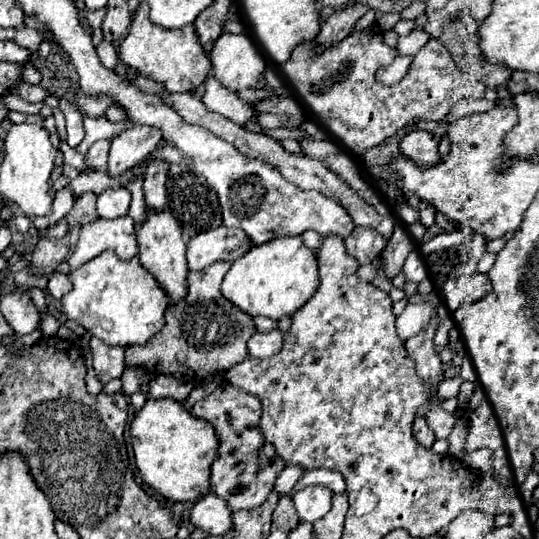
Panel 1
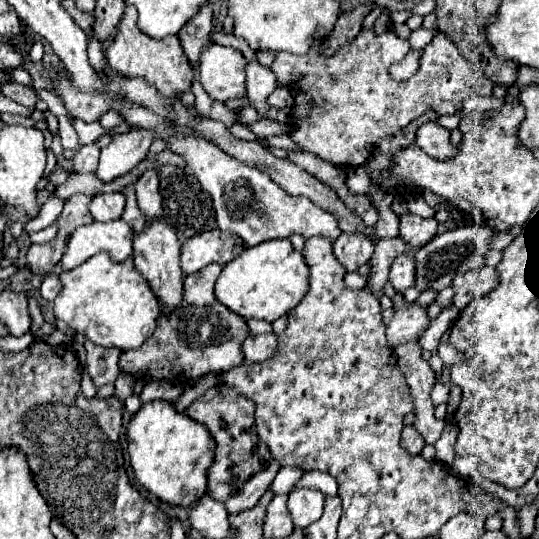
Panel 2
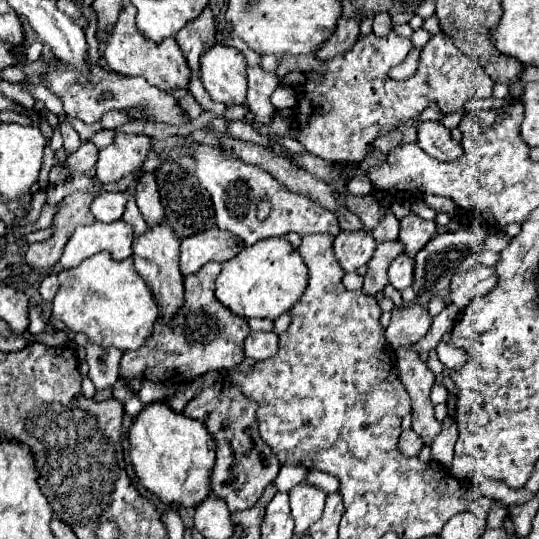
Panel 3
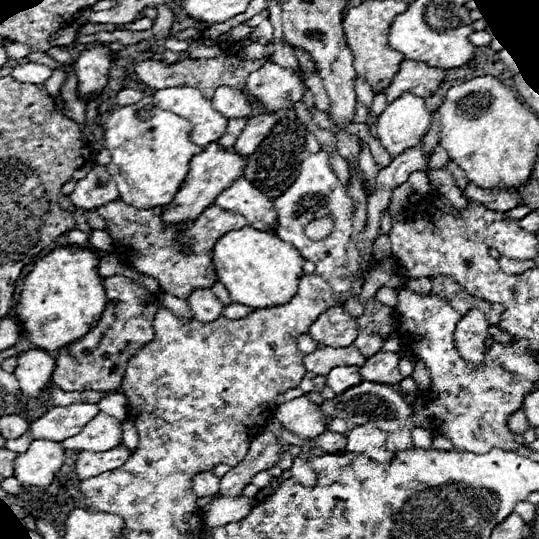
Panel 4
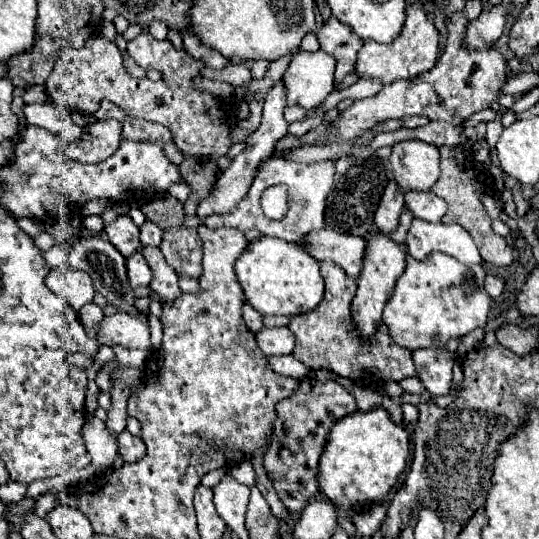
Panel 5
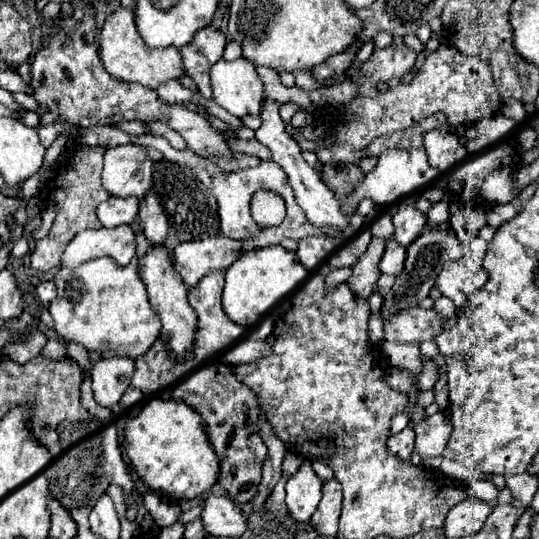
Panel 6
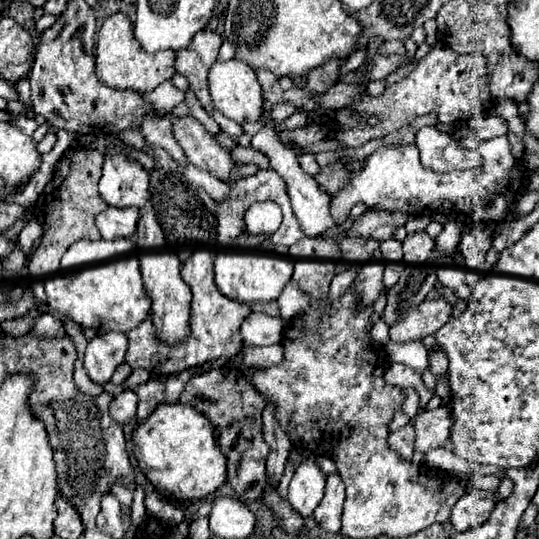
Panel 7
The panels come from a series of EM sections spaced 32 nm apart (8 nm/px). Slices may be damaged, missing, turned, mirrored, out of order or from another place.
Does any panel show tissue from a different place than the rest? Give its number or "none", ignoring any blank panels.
none

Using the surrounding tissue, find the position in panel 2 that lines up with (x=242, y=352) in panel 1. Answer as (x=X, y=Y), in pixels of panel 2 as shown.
(x=236, y=355)

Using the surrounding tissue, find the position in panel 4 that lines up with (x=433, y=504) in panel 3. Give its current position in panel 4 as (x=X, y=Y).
(x=171, y=538)

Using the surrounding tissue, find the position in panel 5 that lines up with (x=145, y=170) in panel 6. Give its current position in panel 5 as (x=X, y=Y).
(x=396, y=165)

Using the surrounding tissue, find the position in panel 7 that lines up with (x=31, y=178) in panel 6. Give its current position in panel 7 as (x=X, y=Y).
(x=28, y=184)

